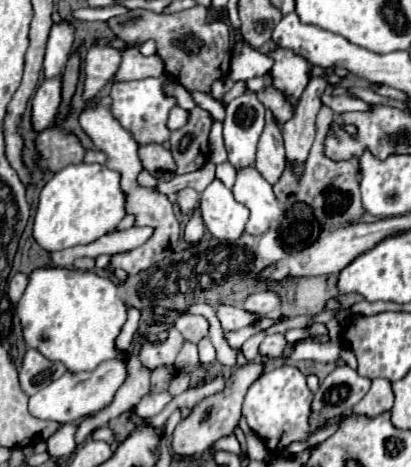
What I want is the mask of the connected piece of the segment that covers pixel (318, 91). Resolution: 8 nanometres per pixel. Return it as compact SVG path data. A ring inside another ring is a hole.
M315 76L309 86L305 88L293 118L283 126L283 140L285 140L285 152L289 162L295 164L295 172L301 172L303 160L307 158L313 138L315 138L315 118L323 106L321 96L325 88L329 86L327 76Z

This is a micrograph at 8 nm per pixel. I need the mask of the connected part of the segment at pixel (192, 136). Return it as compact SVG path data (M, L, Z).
M193 108L189 112L187 124L171 132L169 146L173 160L177 162L177 174L187 174L199 170L209 158L209 130L211 116L203 108Z

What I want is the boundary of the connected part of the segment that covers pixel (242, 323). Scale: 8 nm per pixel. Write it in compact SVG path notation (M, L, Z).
M219 306L217 316L225 330L241 330L241 328L253 326L257 320L263 318L259 314L249 314L247 310L237 308L237 306Z

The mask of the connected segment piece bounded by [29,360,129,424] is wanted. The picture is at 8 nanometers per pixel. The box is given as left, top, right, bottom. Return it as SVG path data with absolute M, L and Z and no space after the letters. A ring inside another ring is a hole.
M109 360L101 362L95 370L81 372L81 374L63 374L59 380L51 382L43 390L39 390L35 396L29 400L29 412L41 420L55 420L59 424L67 422L77 422L85 416L91 416L105 406L113 402L115 392L123 386L123 382L129 376L129 364L125 360Z

